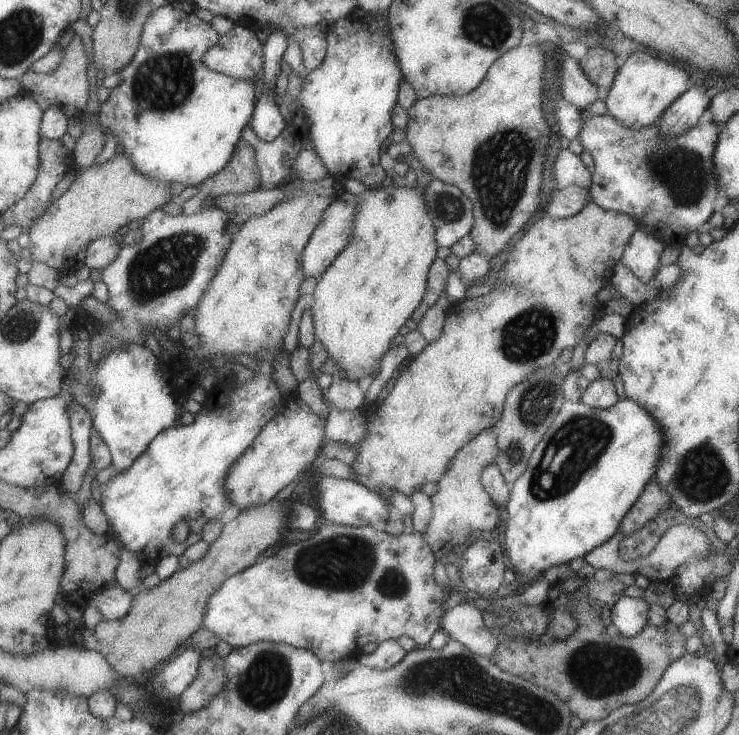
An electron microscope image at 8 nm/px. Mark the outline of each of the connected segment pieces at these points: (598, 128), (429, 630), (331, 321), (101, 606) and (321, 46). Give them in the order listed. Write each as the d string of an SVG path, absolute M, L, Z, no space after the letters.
M608 114L585 115L584 126L577 140L584 146L584 151L590 152L594 158L590 199L605 210L632 216L639 227L654 232L667 246L683 245L686 236L705 228L714 213L713 204L721 190L716 180L714 150L721 129L722 126L705 116L688 132L666 140L660 136L657 124L636 130L624 126Z
M324 522L322 527L312 538L304 540L304 542L296 542L290 546L282 546L276 554L264 558L262 562L256 562L250 568L246 568L239 574L230 576L224 580L224 584L210 596L208 604L206 604L206 612L204 612L204 619L202 625L206 630L210 630L214 636L218 636L218 640L224 640L232 647L244 647L257 641L267 641L274 643L285 643L294 646L295 648L310 650L314 652L318 659L323 661L342 661L349 657L357 657L361 653L361 649L365 644L372 642L380 645L389 639L397 639L400 636L408 636L416 642L416 646L420 648L428 647L428 642L432 640L432 636L441 630L442 604L445 603L449 593L435 582L433 577L435 572L434 554L432 548L424 542L421 533L414 532L412 534L400 534L400 536L393 536L384 532L376 531L373 526L344 526L334 524L334 522Z
M416 175L394 176L378 188L367 188L362 194L354 194L358 208L352 220L352 236L334 263L319 277L314 290L312 320L315 339L322 342L328 359L340 366L343 380L359 383L362 378L378 374L384 354L400 340L400 328L412 317L426 294L428 272L437 258L438 242L424 199L426 187L421 188L415 179Z
M114 584L111 588L102 589L98 594L91 596L91 604L100 610L104 620L118 620L130 612L134 596L120 585Z
M302 26L302 28L296 28L291 35L300 44L306 71L312 72L314 68L318 68L327 54L326 34L322 33L318 26L312 26L312 28Z

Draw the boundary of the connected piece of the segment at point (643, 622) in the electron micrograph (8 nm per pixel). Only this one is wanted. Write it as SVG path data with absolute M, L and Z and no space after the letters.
M623 595L612 606L612 623L620 631L619 634L627 638L637 636L648 625L648 608L646 600Z

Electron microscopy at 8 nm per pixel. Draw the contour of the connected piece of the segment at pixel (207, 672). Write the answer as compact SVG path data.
M213 651L202 652L198 675L180 696L180 710L185 715L201 710L216 694L224 690L226 682L224 659Z

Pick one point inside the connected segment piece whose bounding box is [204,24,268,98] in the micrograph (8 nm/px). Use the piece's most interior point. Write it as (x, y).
(239, 54)

